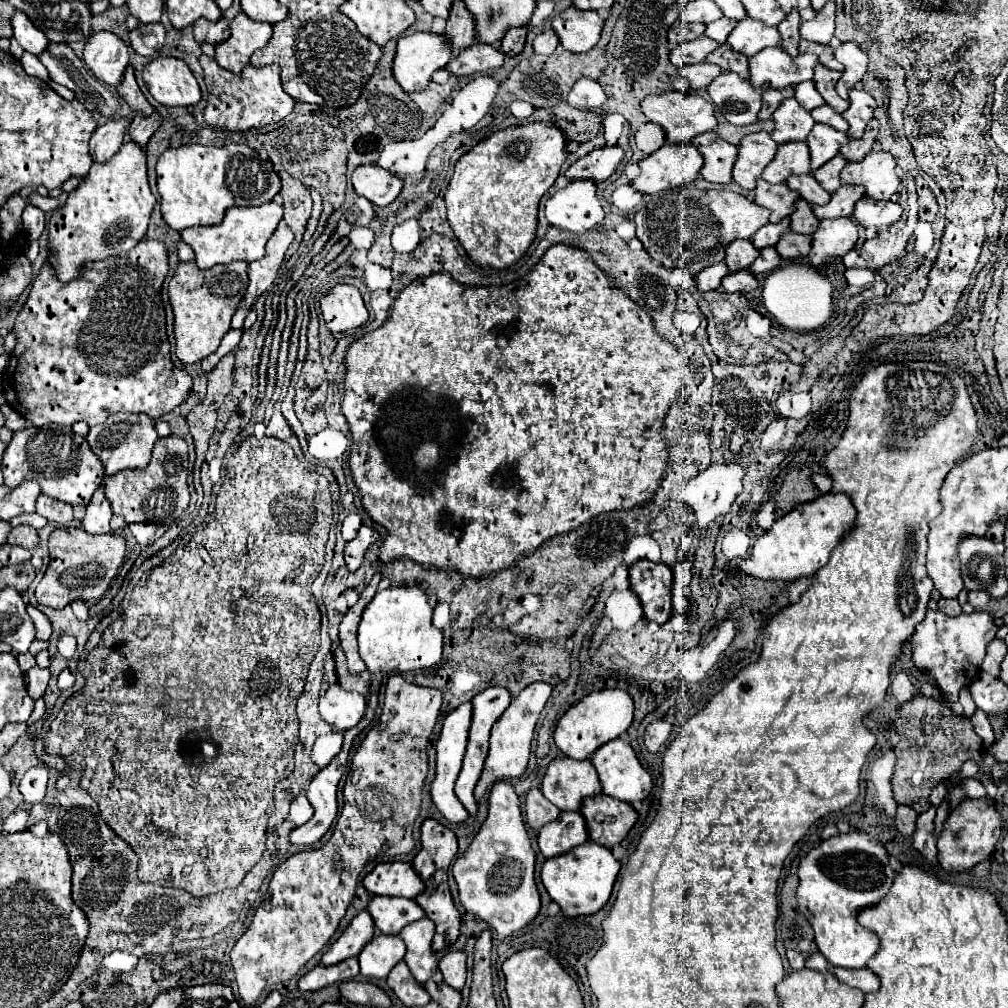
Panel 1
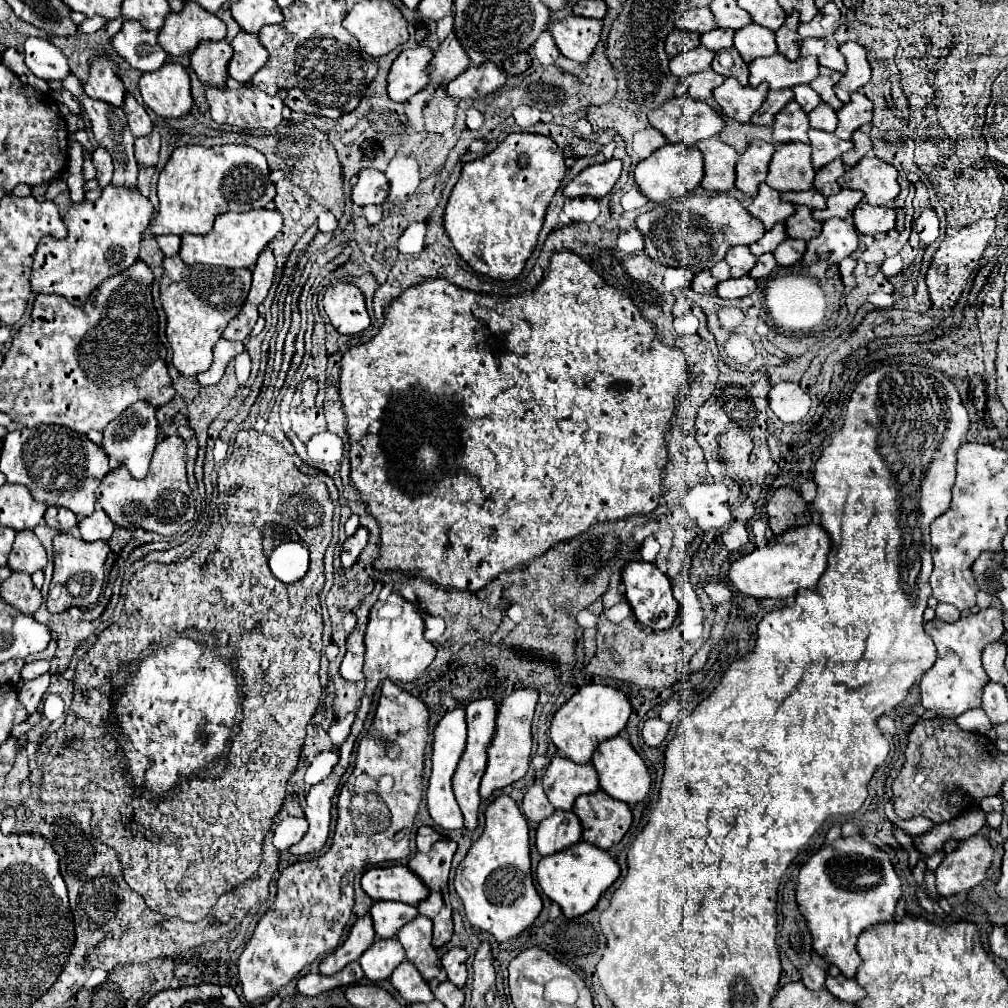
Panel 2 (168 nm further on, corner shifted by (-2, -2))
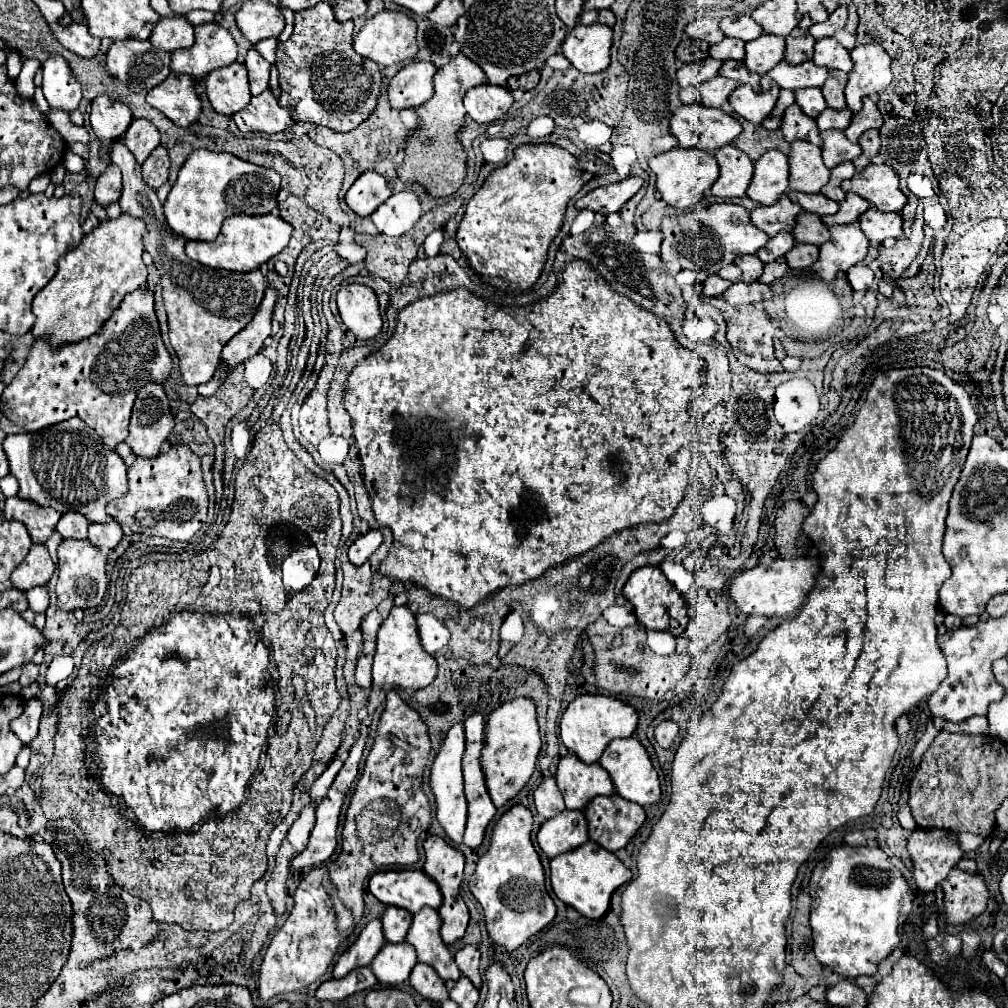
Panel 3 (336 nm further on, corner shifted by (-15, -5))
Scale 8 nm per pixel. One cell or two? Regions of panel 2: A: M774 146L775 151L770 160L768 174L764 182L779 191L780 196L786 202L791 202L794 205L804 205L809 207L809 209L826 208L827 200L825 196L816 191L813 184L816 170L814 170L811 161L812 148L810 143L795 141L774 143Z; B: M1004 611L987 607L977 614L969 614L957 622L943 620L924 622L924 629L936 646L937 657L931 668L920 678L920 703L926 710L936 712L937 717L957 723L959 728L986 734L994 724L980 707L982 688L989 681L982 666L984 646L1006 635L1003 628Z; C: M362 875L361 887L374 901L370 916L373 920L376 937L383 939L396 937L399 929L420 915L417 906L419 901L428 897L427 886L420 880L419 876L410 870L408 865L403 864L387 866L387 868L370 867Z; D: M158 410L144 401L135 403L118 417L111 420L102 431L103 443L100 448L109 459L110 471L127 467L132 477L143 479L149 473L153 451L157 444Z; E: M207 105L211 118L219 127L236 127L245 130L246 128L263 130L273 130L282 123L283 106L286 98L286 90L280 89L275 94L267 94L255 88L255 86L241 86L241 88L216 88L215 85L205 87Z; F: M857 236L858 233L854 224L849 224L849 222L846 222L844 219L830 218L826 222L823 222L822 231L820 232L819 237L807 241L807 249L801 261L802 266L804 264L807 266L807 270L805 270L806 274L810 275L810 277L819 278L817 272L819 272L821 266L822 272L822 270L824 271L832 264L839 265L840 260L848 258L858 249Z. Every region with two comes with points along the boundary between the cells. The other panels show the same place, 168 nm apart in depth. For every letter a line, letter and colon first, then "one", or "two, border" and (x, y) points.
A: two, border (814, 187), (797, 190), (780, 193)
B: two, border (979, 707), (970, 707), (957, 715), (953, 720)
C: two, border (374, 902), (377, 900), (405, 901), (416, 907)
D: one
E: one
F: one

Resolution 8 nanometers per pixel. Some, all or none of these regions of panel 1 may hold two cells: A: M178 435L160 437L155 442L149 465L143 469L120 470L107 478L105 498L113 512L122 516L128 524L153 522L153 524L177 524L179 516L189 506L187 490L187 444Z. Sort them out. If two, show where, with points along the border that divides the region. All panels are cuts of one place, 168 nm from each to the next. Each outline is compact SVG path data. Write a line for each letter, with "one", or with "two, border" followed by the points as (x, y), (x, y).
A: one

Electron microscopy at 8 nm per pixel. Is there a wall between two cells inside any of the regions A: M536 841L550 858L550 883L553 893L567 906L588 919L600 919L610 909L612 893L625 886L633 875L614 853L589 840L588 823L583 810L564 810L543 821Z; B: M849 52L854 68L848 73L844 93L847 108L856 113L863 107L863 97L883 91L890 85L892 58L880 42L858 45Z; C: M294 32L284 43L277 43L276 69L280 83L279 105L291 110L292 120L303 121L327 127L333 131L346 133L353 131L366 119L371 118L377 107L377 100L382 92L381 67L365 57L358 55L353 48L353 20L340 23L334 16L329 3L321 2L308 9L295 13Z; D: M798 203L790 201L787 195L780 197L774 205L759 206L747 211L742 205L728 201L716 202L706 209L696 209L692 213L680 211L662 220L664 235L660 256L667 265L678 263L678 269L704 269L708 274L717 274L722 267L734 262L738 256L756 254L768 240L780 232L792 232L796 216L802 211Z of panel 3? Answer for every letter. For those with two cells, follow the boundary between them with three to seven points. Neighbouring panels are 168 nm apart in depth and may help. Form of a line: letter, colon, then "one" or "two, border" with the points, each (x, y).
A: two, border (589, 840), (571, 850), (557, 854), (551, 859)
B: one
C: one
D: two, border (750, 213), (749, 219), (751, 222), (769, 237)

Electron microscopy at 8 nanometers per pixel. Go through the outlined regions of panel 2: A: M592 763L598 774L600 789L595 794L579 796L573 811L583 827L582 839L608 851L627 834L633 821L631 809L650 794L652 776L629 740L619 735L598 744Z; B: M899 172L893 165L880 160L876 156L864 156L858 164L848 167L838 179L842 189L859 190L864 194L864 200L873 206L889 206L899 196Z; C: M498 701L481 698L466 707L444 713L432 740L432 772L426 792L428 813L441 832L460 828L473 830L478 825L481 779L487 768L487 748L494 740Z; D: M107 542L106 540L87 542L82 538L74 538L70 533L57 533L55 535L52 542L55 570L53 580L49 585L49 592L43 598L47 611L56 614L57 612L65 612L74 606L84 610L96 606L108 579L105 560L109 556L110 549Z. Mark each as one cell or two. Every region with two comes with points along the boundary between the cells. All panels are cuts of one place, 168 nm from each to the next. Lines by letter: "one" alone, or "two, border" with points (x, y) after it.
A: two, border (599, 789), (602, 789), (616, 799), (624, 801), (631, 807)
B: one
C: two, border (464, 707), (467, 730), (466, 745), (451, 778), (452, 792), (462, 814), (464, 826)
D: one

